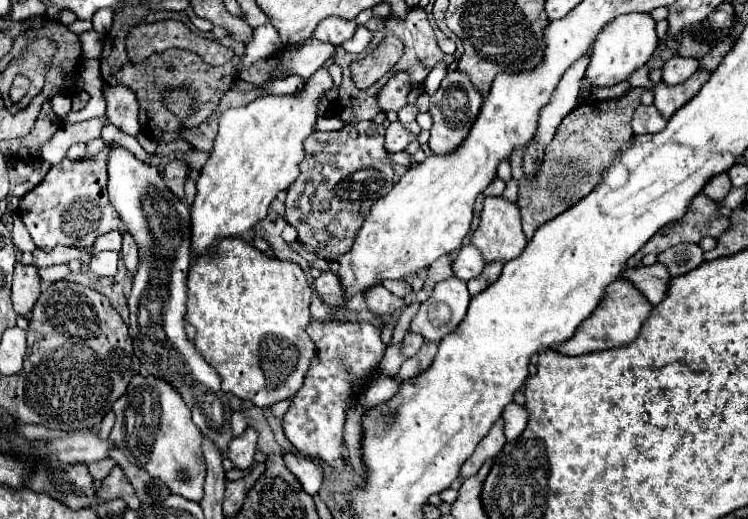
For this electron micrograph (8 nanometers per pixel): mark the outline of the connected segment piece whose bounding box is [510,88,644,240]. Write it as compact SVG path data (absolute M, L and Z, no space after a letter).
M630 88L626 96L604 102L586 102L574 108L558 126L552 142L544 148L544 156L534 176L526 176L522 172L522 150L512 152L512 178L518 182L516 204L522 214L522 228L528 240L534 236L538 226L556 218L560 212L580 202L596 188L604 170L612 164L622 146L632 138L630 120L634 108L640 104L642 92L644 88Z

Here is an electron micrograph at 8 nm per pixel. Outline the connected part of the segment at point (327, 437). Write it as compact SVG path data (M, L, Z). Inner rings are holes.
M312 320L306 328L316 346L316 354L304 376L302 388L290 400L290 408L282 418L282 428L290 444L304 456L318 458L342 472L346 466L344 456L344 422L350 400L358 398L364 380L378 370L386 344L380 340L380 328L370 322L340 322Z

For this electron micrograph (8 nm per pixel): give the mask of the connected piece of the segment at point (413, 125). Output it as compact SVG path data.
M406 104L400 112L398 112L398 120L406 126L406 128L410 128L410 132L420 132L420 126L418 126L418 122L416 122L416 116L418 116L418 106L416 104Z

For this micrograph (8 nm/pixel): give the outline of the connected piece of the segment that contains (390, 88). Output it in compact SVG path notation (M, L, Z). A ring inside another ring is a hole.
M396 72L388 82L386 86L378 92L378 102L382 106L384 112L398 112L404 104L406 104L406 98L408 98L408 92L410 92L412 84L410 84L410 74L408 72Z

